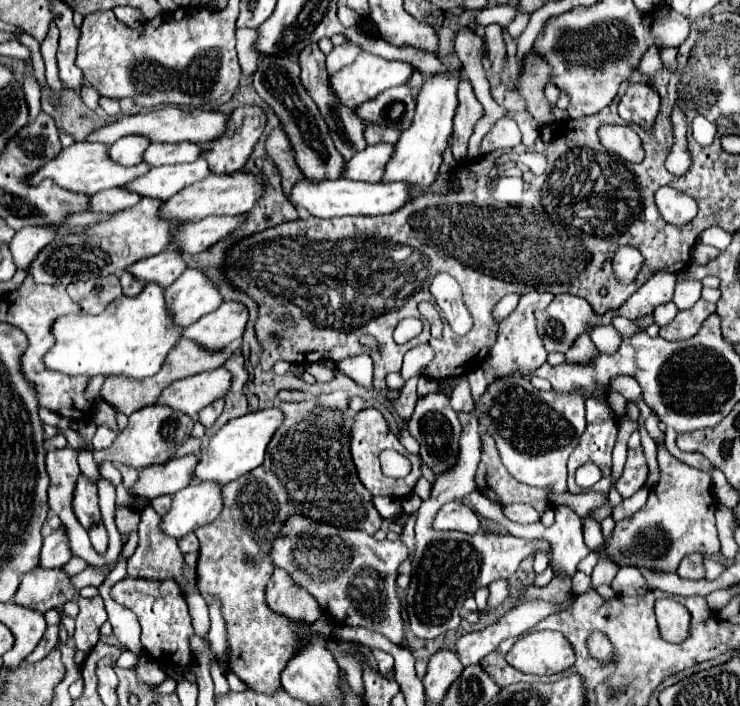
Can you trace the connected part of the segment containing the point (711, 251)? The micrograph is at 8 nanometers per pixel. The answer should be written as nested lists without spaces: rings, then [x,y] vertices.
[[[700,242],[694,246],[694,262],[697,265],[705,265],[717,255],[718,249],[715,247],[706,246]]]

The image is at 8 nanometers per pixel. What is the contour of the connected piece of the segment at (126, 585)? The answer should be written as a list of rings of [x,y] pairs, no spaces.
[[[123,579],[112,587],[110,595],[116,603],[138,615],[142,625],[142,645],[152,659],[158,659],[158,655],[170,655],[170,661],[182,669],[192,663],[192,651],[188,645],[188,639],[194,635],[192,619],[186,599],[174,581]]]

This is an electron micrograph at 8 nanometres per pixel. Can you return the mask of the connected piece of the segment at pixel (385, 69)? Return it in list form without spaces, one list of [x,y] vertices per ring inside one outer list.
[[[362,51],[352,65],[342,67],[338,73],[334,73],[330,77],[330,89],[334,91],[334,95],[338,97],[338,101],[342,105],[346,105],[348,109],[356,109],[358,105],[374,99],[384,89],[390,89],[390,87],[396,87],[396,85],[404,85],[410,79],[412,71],[414,69],[408,63],[402,63],[402,61],[386,61],[382,57],[376,57],[376,55],[370,55],[370,53]]]

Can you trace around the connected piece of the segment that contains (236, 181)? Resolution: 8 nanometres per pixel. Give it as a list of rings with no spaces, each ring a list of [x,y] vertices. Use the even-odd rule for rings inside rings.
[[[236,173],[236,175],[208,175],[206,179],[188,185],[186,189],[178,191],[174,197],[164,201],[158,209],[158,215],[172,223],[186,223],[186,221],[200,221],[208,215],[242,215],[254,207],[254,203],[262,197],[264,185],[262,177]]]

